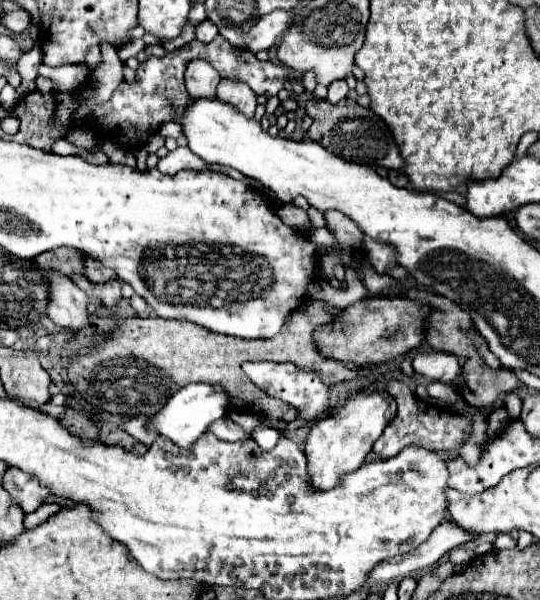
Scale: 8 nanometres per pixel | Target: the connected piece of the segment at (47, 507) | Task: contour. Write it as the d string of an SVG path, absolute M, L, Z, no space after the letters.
M42 504L36 512L24 516L24 528L26 528L26 530L32 530L32 528L44 524L44 522L46 522L50 516L54 516L58 510L60 510L58 504Z

